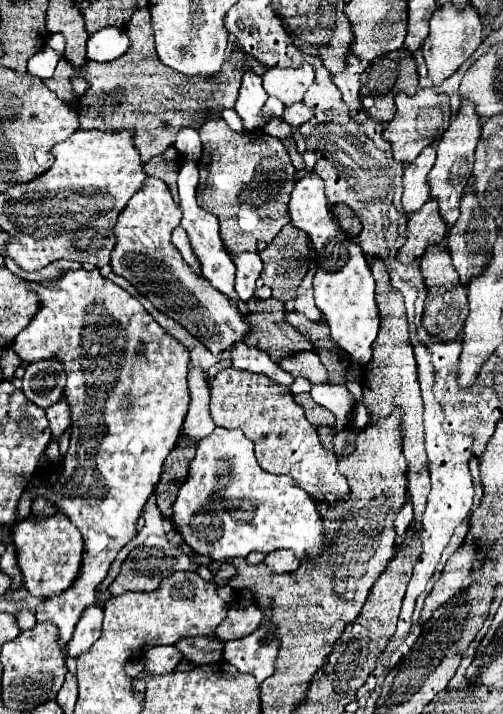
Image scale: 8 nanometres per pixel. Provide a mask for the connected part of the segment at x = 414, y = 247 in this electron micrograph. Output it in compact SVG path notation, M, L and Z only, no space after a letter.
M427 200L423 204L423 208L409 214L407 236L405 236L405 244L399 248L399 252L395 256L397 262L411 264L413 260L421 258L421 254L429 246L439 244L445 234L447 234L447 230L445 230L445 224L441 222L437 202Z

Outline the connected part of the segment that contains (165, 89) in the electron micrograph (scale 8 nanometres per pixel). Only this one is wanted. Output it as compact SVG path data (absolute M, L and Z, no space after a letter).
M137 8L129 26L125 28L131 46L129 50L111 62L105 64L97 64L97 62L85 62L79 72L83 74L83 80L87 82L87 90L85 94L75 94L73 90L73 74L77 72L77 68L67 62L65 58L59 60L55 74L45 82L45 86L55 92L65 104L75 106L77 118L79 118L79 128L81 130L103 130L103 132L121 132L121 130L131 130L133 132L133 146L139 150L141 162L149 162L149 158L159 156L165 148L175 144L177 138L177 130L181 128L201 128L207 120L213 118L221 118L223 110L233 110L235 102L237 102L237 92L241 86L241 72L229 62L229 58L225 60L225 66L221 68L221 74L217 74L217 78L189 78L183 74L177 74L177 70L169 70L169 66L165 66L159 58L157 52L153 50L153 24L149 18L149 8Z

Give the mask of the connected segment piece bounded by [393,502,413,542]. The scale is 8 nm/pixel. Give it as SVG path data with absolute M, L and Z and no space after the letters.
M407 502L407 504L403 504L401 506L401 512L397 512L395 514L395 520L393 520L393 528L395 528L395 532L397 532L397 542L405 536L405 530L409 528L409 522L413 520L413 508L411 508L411 504Z

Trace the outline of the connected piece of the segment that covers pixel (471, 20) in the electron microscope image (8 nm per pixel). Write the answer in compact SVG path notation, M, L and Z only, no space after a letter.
M453 6L437 8L431 18L431 32L423 42L427 78L433 82L433 86L441 86L451 74L455 74L459 66L479 48L481 42L483 42L483 26L473 6L467 6L463 12L453 10Z

